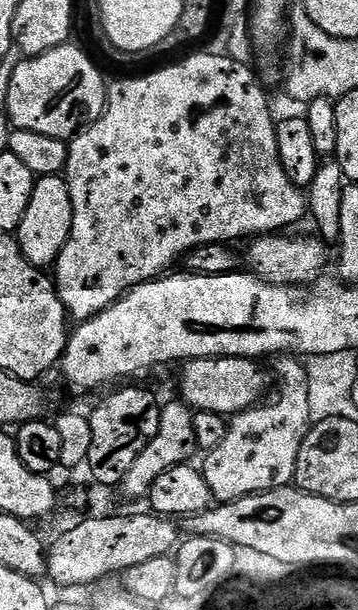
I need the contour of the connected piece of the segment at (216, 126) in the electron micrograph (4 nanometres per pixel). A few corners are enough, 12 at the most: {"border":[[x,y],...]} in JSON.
{"border":[[250,64],[112,80],[53,266],[90,320],[308,216]]}

